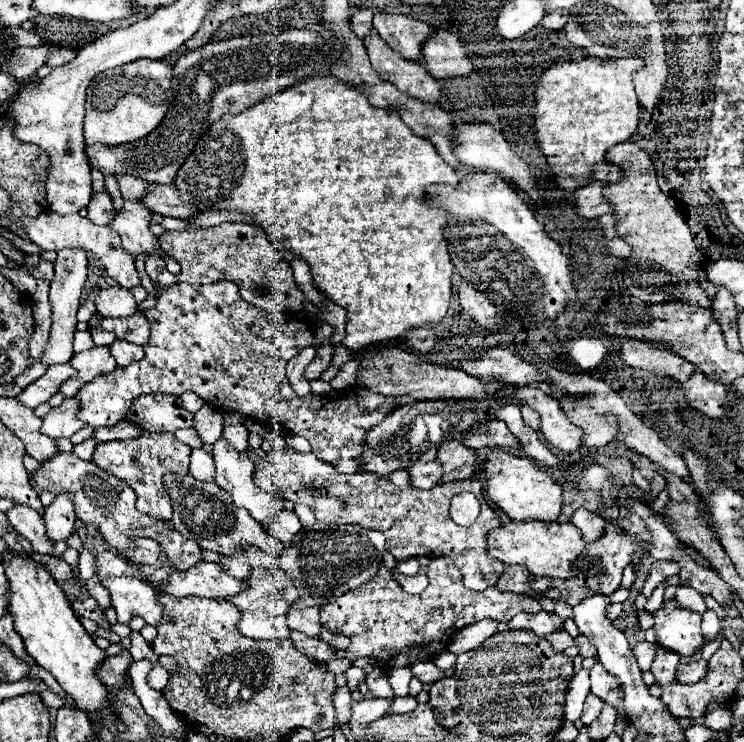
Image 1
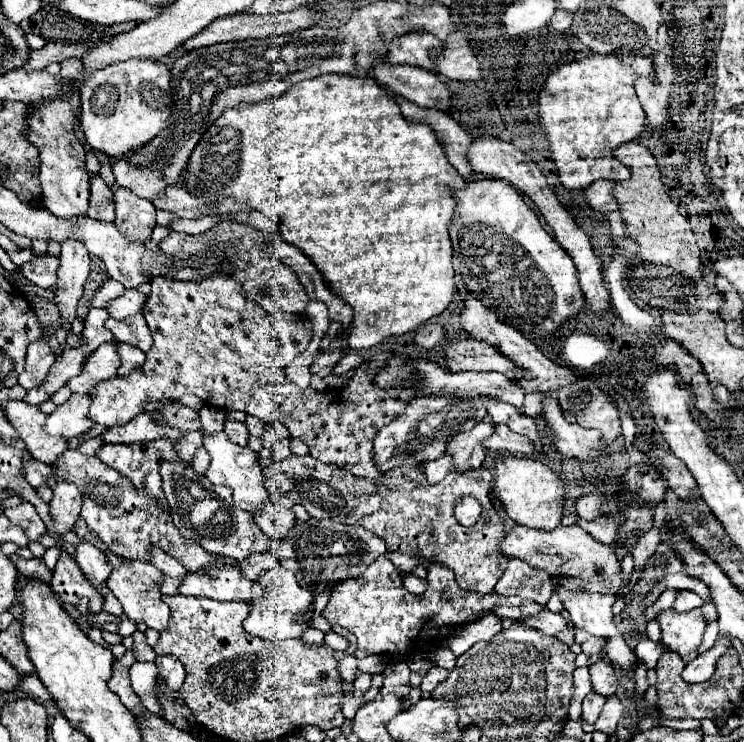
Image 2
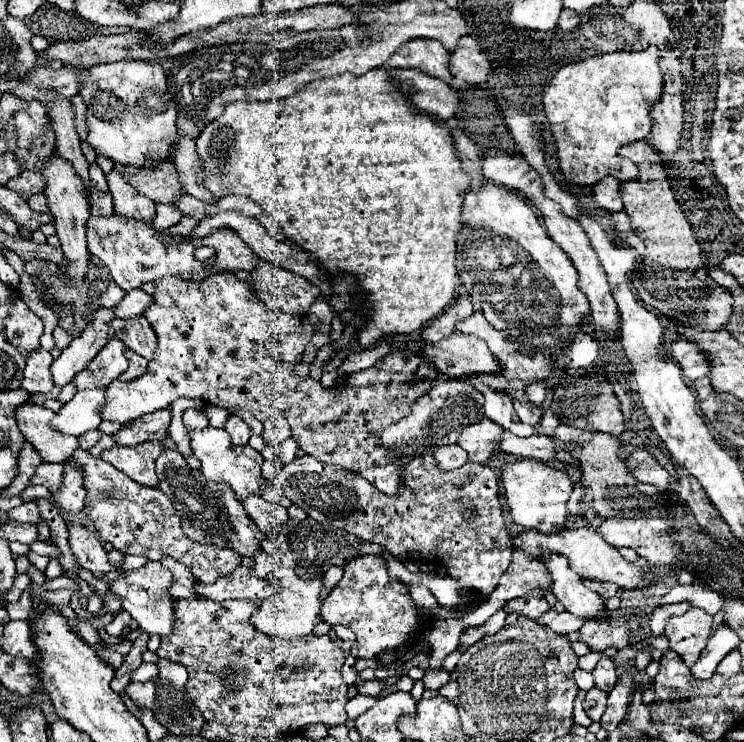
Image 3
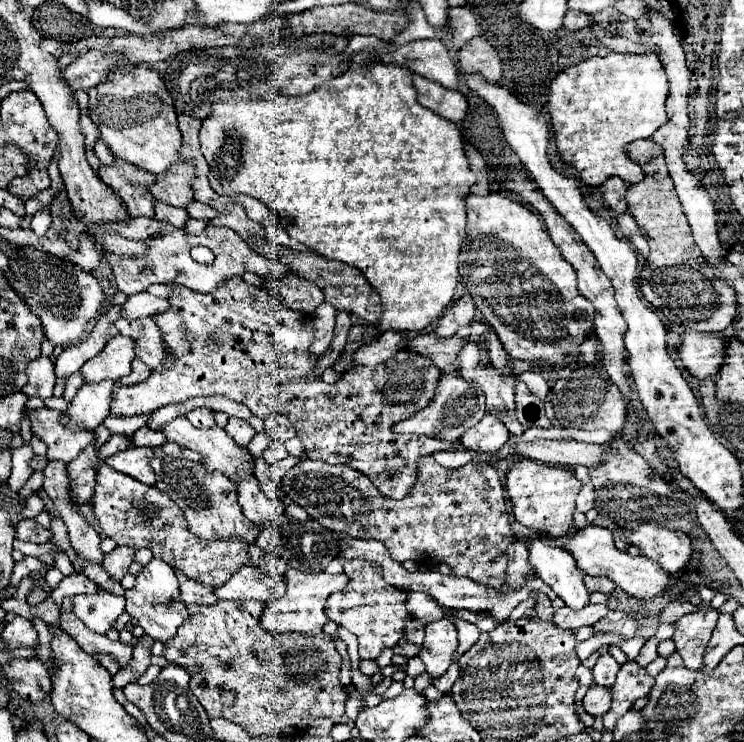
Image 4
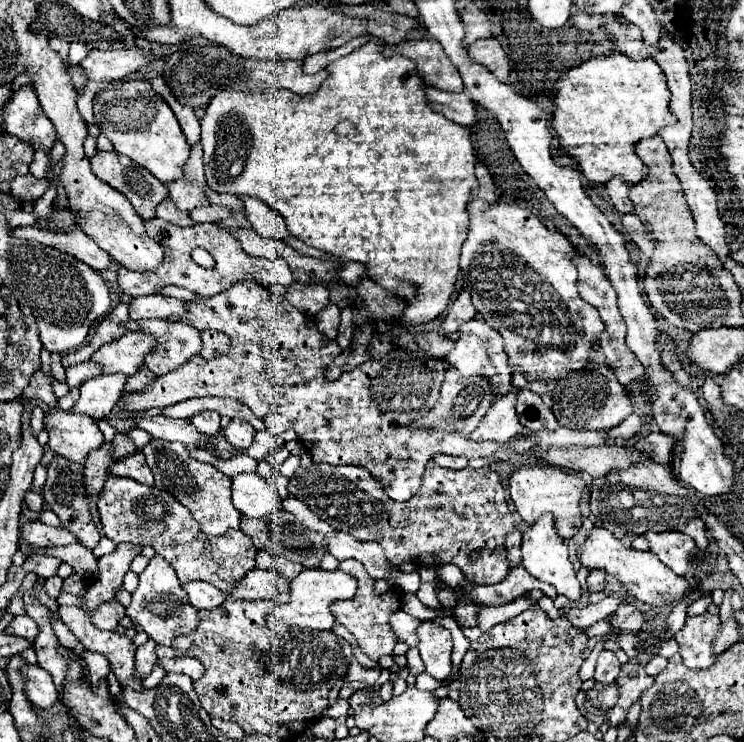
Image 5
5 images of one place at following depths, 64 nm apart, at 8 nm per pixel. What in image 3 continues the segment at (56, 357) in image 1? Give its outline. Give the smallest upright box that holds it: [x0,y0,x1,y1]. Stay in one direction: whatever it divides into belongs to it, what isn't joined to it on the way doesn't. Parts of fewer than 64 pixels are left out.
[44,156,90,280]

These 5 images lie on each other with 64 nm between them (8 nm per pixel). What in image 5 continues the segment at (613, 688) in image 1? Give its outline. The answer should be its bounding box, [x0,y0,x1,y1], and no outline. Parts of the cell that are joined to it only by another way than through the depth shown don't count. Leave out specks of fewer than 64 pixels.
[596,650,620,682]

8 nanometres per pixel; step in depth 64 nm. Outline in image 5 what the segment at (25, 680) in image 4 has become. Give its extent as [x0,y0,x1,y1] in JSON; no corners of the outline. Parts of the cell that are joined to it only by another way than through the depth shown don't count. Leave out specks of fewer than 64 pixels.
[26,666,60,708]

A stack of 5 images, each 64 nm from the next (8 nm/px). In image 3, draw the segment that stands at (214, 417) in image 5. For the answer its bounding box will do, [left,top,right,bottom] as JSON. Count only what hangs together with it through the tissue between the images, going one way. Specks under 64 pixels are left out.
[182,408,210,428]

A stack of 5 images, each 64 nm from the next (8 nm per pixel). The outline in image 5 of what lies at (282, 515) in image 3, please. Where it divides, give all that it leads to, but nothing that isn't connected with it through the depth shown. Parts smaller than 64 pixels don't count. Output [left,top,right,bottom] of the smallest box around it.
[232,474,282,518]

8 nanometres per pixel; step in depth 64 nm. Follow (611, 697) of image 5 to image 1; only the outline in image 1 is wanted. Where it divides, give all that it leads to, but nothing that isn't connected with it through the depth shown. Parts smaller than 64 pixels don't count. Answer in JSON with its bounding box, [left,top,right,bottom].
[580,694,604,726]

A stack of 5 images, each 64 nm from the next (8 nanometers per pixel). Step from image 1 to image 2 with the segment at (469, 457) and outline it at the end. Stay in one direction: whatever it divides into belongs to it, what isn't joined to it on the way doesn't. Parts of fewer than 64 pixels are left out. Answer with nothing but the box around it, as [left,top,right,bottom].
[446,422,494,470]

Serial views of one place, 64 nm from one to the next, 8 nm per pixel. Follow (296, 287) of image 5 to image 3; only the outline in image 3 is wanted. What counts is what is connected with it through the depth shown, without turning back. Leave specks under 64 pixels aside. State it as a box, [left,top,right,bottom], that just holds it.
[250,260,320,314]

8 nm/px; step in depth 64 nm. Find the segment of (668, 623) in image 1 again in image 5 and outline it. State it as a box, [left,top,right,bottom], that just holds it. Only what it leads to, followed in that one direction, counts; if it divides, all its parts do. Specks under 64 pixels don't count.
[674,612,720,668]

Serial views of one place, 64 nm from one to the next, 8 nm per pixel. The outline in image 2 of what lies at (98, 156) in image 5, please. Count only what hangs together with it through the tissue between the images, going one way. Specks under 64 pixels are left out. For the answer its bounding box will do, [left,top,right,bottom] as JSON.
[114,184,156,240]

